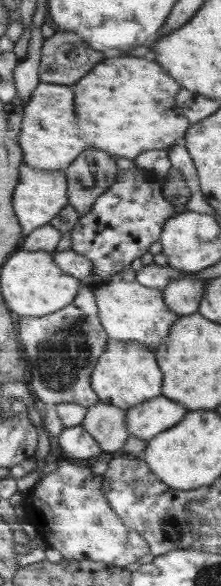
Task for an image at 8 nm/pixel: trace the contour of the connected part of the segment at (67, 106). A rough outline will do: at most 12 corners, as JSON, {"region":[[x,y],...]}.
{"region":[[110,54],[41,81],[20,145],[38,169],[91,146],[135,160],[184,142],[181,82]]}

